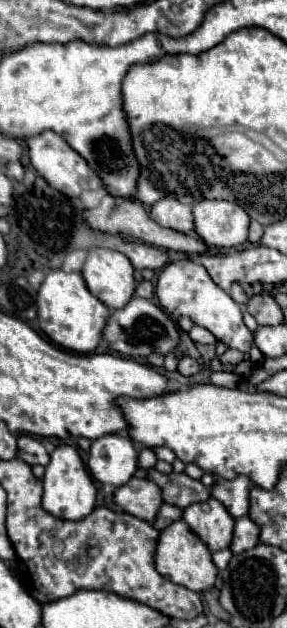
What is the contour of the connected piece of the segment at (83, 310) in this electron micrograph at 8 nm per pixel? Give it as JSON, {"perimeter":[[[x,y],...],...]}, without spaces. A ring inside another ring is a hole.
{"perimeter":[[[50,270],[46,280],[38,290],[38,324],[42,332],[62,348],[88,354],[94,352],[102,338],[104,324],[110,316],[110,310],[94,296],[84,284],[84,278],[78,272],[64,272],[64,270]]]}

